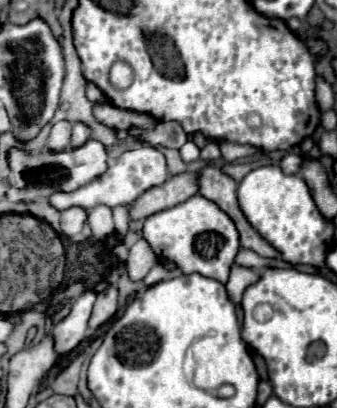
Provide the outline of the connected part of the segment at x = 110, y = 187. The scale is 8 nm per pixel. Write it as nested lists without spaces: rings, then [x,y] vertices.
[[[140,146],[136,150],[124,152],[118,160],[114,160],[108,166],[108,170],[102,176],[94,178],[86,186],[78,188],[76,192],[70,192],[70,194],[52,194],[48,198],[48,202],[58,210],[66,210],[70,206],[82,206],[84,210],[92,210],[98,204],[106,204],[106,206],[114,208],[120,204],[132,204],[142,192],[146,192],[152,186],[160,186],[166,178],[168,178],[168,170],[166,170],[164,154],[152,146]]]

